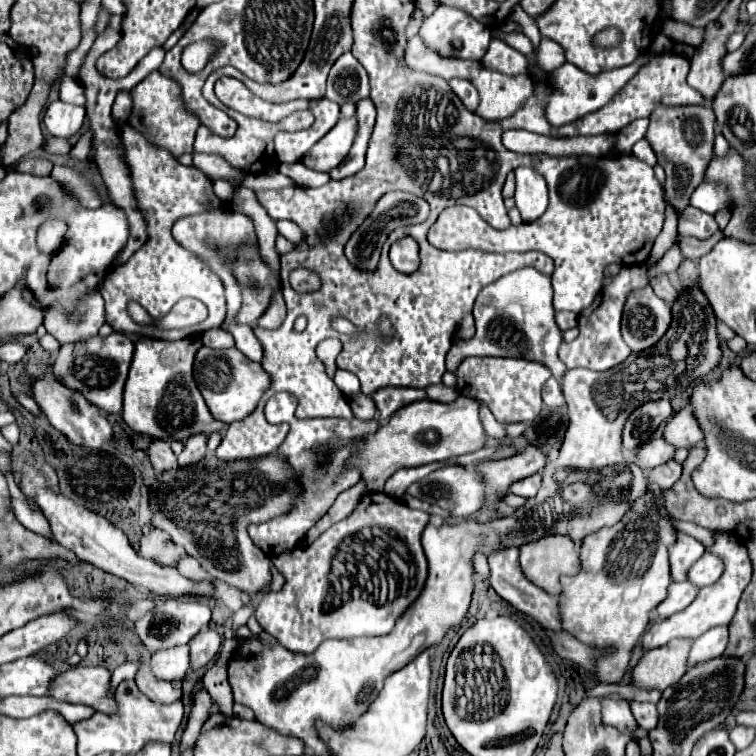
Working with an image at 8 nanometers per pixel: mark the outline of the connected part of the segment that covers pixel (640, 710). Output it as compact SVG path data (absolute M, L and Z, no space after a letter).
M630 702L630 708L634 712L634 718L638 722L640 728L644 728L646 732L650 732L656 722L658 722L658 714L656 714L656 706L654 704L640 704L640 702Z

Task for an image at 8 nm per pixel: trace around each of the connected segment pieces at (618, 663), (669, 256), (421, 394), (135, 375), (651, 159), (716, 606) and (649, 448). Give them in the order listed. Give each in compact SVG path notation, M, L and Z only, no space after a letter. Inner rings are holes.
M650 486L646 496L634 500L630 512L618 524L586 536L580 548L582 570L576 576L562 576L562 628L594 648L614 646L618 650L614 656L602 656L598 660L596 670L600 682L606 684L618 684L624 678L632 648L650 622L650 612L666 600L668 586L672 584L668 550L678 540L678 530L662 504L662 492ZM616 568L624 570L616 574Z
M674 244L655 266L647 270L649 280L663 273L675 272L682 261L683 256L677 244Z
M382 388L378 394L372 394L372 398L376 402L380 422L388 422L398 408L426 398L426 392L418 388Z
M138 338L134 342L134 358L130 374L124 386L124 422L144 436L156 440L180 440L186 442L194 434L212 434L222 428L222 422L214 420L202 394L192 378L194 354L202 342L198 338L186 338L178 342Z
M642 138L642 140L638 140L638 142L634 144L634 148L632 148L632 154L636 154L640 160L648 162L650 166L654 166L654 164L656 164L656 156L654 156L654 150L650 148L650 142L648 142L646 138Z
M720 532L716 536L716 542L708 550L714 552L714 554L718 554L724 560L724 564L726 564L724 574L720 576L720 580L716 584L712 584L708 588L702 588L702 592L696 596L696 600L690 606L686 606L684 610L672 614L670 618L664 618L660 622L656 620L652 624L652 628L644 634L642 646L646 650L664 646L666 642L670 642L674 638L698 638L698 636L702 636L712 626L730 624L730 620L732 620L732 616L736 612L736 606L740 602L740 596L746 590L746 584L750 584L750 576L752 576L750 556L748 556L746 546L738 544L738 538L734 538L732 534L726 534L726 532Z
M652 440L648 444L644 444L640 450L638 450L638 466L642 470L652 470L668 460L672 460L676 454L676 448L666 444L666 440Z

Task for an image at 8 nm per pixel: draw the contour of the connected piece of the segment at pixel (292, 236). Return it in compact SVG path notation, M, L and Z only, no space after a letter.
M278 220L276 228L278 228L278 234L284 236L286 240L290 240L294 244L302 242L302 231L294 222L290 222L290 220Z

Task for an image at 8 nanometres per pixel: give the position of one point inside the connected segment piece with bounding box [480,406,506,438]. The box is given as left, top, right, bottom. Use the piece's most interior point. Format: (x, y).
(493, 428)

